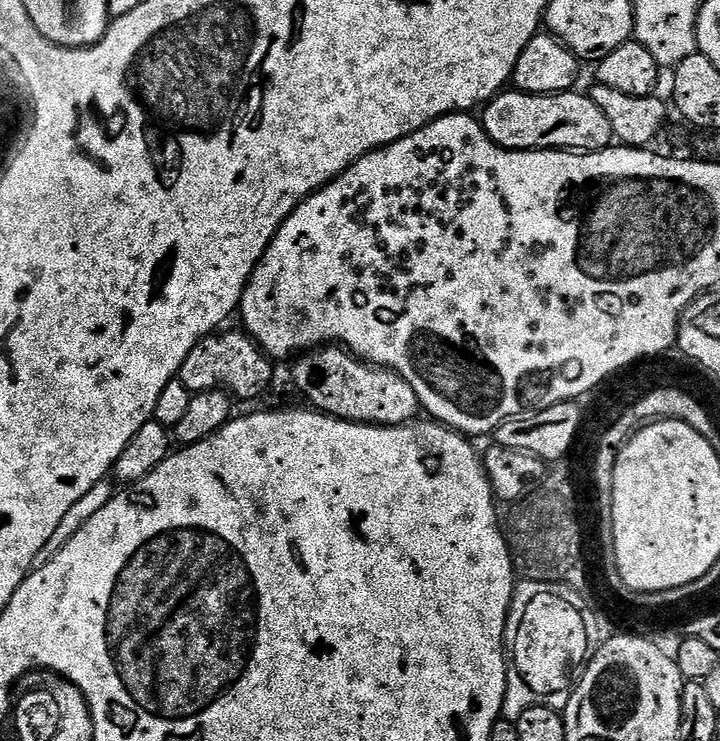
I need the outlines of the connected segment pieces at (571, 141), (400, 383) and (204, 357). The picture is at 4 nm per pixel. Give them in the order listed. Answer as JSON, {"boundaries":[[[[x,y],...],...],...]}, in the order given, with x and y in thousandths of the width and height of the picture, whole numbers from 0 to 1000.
{"boundaries":[[[[700,121],[693,127],[683,131],[676,140],[671,142],[669,152],[669,166],[675,181],[683,190],[692,197],[699,200],[713,200],[715,205],[736,205],[740,202],[793,202],[797,205],[833,205],[838,200],[846,198],[851,193],[853,185],[850,177],[847,175],[847,165],[842,165],[842,154],[826,138],[822,136],[821,128],[811,127],[811,130],[804,130],[804,123],[796,121],[793,124],[772,124],[768,130],[743,130],[735,124],[719,124],[715,121]]],[[[446,467],[429,472],[410,487],[406,513],[438,555],[451,561],[468,561],[471,567],[489,567],[493,572],[529,572],[553,575],[571,572],[585,560],[581,532],[564,510],[539,497],[513,491],[489,479],[476,467]]],[[[310,448],[283,455],[275,467],[269,467],[269,472],[264,472],[264,478],[258,478],[258,489],[253,489],[247,511],[268,532],[310,526],[329,541],[347,538],[354,524],[361,529],[369,528],[378,513],[379,487],[358,474],[356,460],[343,448]]]]}

